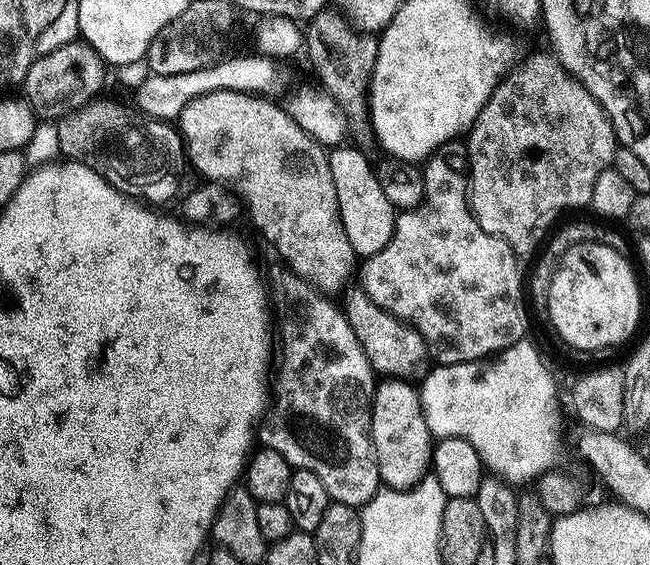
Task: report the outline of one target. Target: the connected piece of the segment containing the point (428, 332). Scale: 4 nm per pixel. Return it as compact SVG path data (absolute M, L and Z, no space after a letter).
M442 155L429 156L423 165L424 202L397 215L390 242L359 265L358 280L360 276L359 287L375 304L382 306L382 310L394 314L422 334L436 364L461 364L484 360L525 339L529 335L529 305L526 303L526 280L520 277L521 261L502 238L478 226L472 215L465 173L461 169L459 172Z

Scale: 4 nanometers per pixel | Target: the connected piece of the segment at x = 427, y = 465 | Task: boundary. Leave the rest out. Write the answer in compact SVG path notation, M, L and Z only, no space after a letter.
M384 378L376 385L372 399L372 445L376 451L376 461L381 481L389 488L415 488L418 481L429 475L432 466L434 437L426 426L419 391L405 380Z

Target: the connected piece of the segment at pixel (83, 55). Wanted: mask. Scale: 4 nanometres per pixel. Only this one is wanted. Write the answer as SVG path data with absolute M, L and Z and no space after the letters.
M77 38L66 46L58 46L58 50L50 50L50 54L37 55L22 88L28 91L27 99L37 105L61 104L62 109L71 110L87 104L94 94L101 91L99 88L104 84L104 70L106 63L103 57L83 39Z

